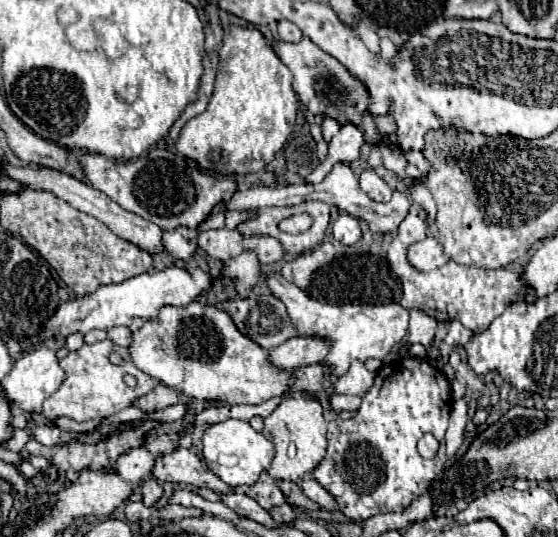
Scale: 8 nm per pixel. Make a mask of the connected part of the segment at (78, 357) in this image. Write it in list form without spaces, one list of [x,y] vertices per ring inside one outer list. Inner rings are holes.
[[[110,340],[104,342],[94,342],[94,344],[84,344],[78,352],[70,352],[66,358],[60,360],[60,366],[66,370],[66,380],[62,382],[62,386],[44,402],[44,414],[54,420],[58,416],[68,416],[74,418],[76,422],[86,422],[86,420],[94,420],[94,418],[106,418],[112,416],[124,408],[130,406],[130,402],[142,394],[148,394],[150,390],[154,390],[154,386],[158,386],[160,382],[148,374],[144,374],[142,370],[138,370],[128,354],[126,348],[116,348]],[[112,350],[118,350],[118,354],[124,358],[122,366],[114,366],[110,364],[108,356]],[[130,374],[136,378],[136,388],[126,386],[124,376]]]

